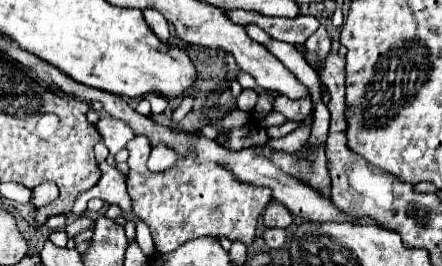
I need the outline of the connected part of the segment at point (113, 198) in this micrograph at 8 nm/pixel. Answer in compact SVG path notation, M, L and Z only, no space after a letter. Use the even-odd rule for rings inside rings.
M101 162L99 170L101 170L101 178L99 178L97 186L83 192L75 200L73 214L83 214L87 210L87 202L91 198L101 198L109 204L119 204L125 212L131 212L131 198L125 190L125 178L115 170L115 166L109 166L107 162Z

